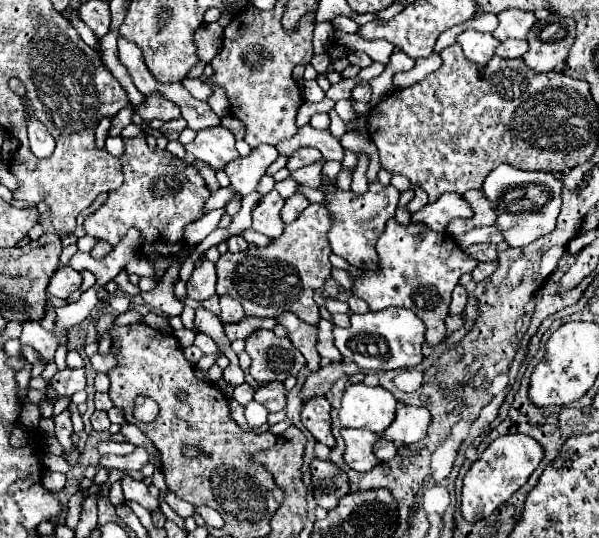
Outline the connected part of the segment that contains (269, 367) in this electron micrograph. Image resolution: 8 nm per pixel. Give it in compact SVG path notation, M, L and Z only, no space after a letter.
M256 329L246 337L246 353L252 359L250 375L258 383L286 381L306 365L302 353L288 337L276 337L268 329Z

